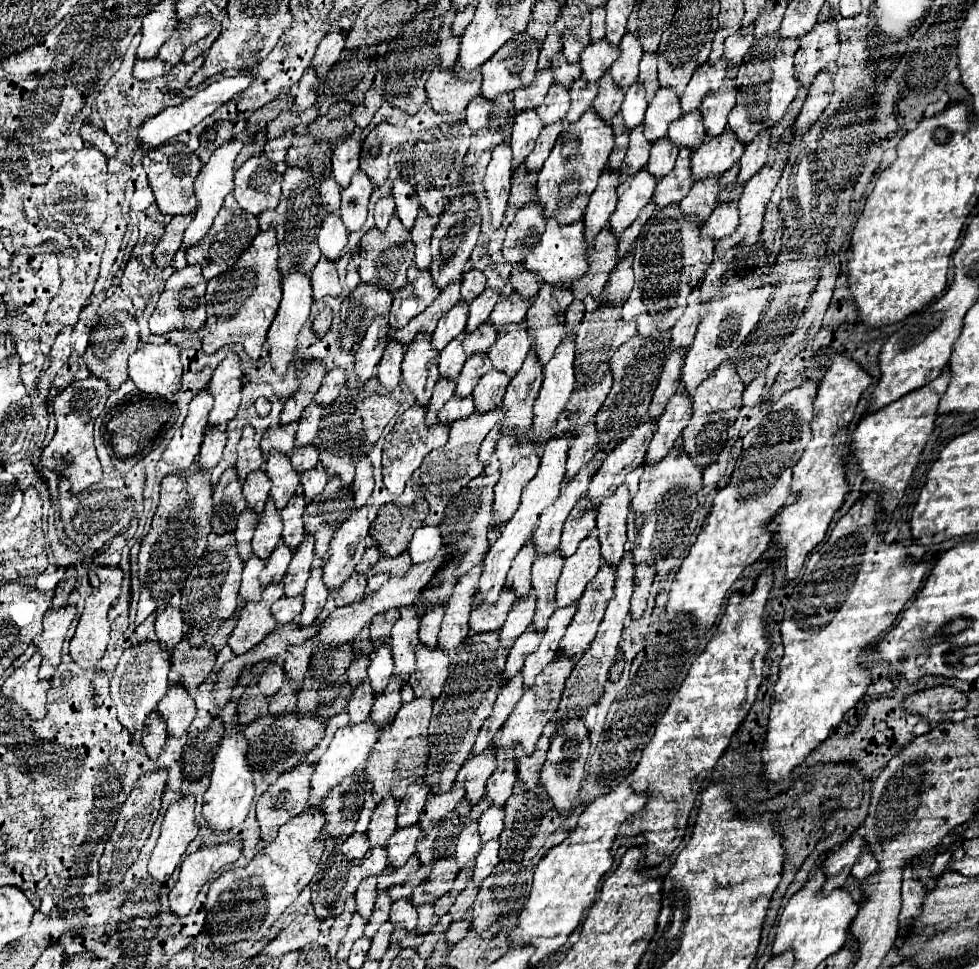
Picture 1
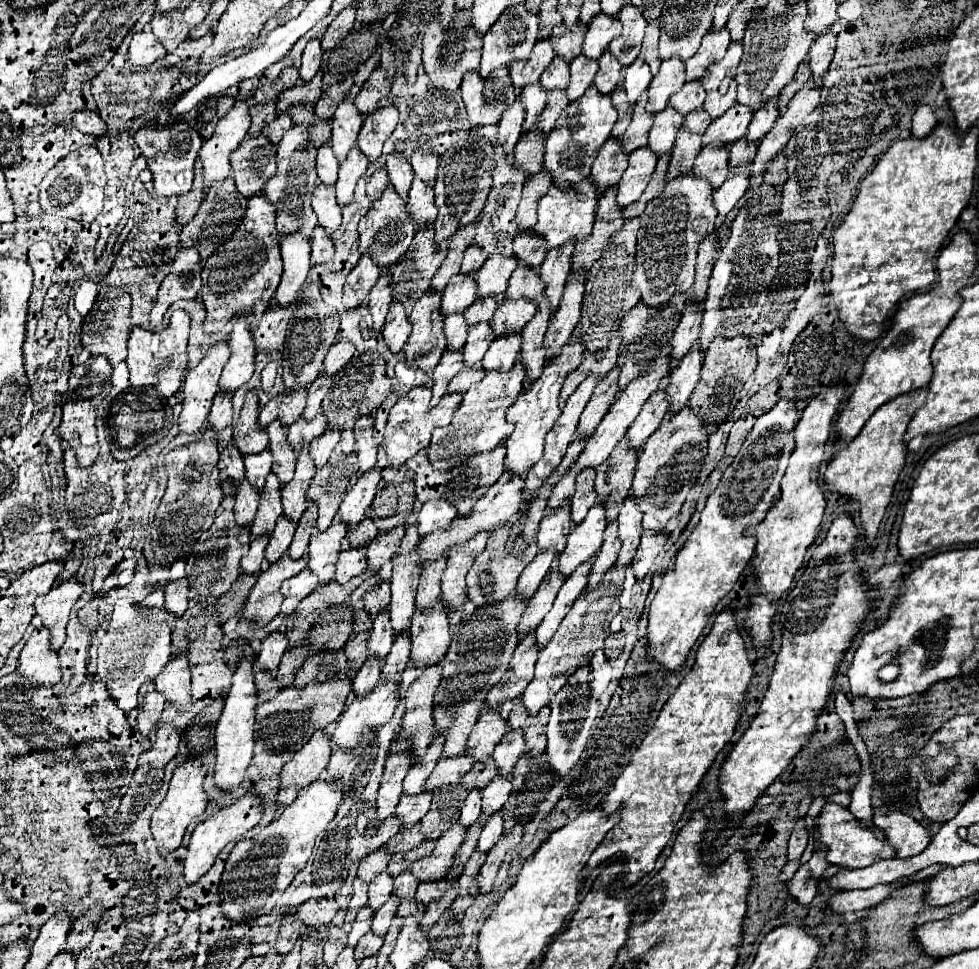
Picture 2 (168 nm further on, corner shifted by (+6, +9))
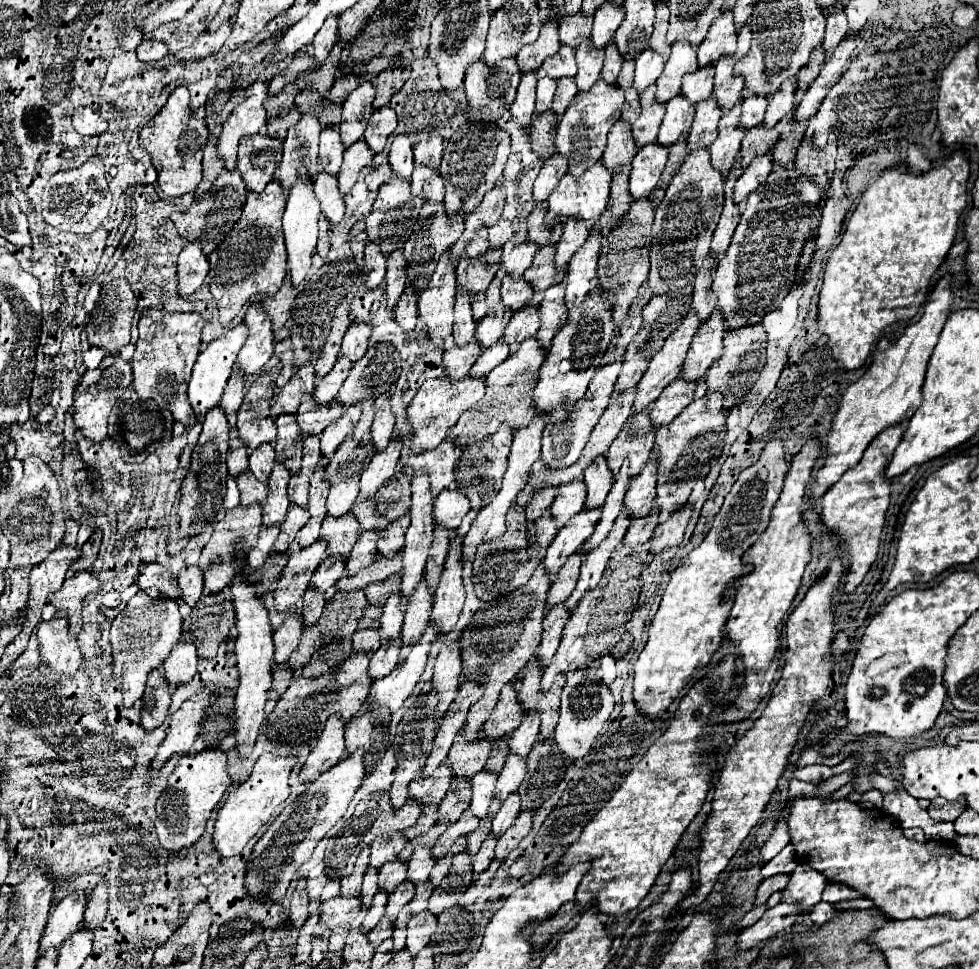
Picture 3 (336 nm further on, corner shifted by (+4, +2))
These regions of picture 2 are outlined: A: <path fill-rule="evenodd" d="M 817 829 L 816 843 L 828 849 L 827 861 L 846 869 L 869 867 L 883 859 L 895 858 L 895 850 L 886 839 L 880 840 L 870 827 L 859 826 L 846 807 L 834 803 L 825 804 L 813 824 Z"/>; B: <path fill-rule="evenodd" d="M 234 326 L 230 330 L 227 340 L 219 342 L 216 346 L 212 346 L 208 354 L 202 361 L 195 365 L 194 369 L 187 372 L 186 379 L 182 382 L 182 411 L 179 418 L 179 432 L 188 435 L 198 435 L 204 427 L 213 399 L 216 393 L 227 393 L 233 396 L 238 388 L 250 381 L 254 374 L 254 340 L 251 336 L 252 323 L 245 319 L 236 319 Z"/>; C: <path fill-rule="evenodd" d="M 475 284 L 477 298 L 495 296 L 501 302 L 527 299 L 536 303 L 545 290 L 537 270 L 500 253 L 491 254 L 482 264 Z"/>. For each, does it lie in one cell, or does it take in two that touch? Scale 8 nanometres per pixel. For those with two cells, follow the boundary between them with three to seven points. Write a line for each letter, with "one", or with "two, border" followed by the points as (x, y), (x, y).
A: one
B: two, border (227, 340), (229, 356), (218, 379), (219, 391)
C: two, border (519, 264), (511, 272), (505, 291), (499, 298)

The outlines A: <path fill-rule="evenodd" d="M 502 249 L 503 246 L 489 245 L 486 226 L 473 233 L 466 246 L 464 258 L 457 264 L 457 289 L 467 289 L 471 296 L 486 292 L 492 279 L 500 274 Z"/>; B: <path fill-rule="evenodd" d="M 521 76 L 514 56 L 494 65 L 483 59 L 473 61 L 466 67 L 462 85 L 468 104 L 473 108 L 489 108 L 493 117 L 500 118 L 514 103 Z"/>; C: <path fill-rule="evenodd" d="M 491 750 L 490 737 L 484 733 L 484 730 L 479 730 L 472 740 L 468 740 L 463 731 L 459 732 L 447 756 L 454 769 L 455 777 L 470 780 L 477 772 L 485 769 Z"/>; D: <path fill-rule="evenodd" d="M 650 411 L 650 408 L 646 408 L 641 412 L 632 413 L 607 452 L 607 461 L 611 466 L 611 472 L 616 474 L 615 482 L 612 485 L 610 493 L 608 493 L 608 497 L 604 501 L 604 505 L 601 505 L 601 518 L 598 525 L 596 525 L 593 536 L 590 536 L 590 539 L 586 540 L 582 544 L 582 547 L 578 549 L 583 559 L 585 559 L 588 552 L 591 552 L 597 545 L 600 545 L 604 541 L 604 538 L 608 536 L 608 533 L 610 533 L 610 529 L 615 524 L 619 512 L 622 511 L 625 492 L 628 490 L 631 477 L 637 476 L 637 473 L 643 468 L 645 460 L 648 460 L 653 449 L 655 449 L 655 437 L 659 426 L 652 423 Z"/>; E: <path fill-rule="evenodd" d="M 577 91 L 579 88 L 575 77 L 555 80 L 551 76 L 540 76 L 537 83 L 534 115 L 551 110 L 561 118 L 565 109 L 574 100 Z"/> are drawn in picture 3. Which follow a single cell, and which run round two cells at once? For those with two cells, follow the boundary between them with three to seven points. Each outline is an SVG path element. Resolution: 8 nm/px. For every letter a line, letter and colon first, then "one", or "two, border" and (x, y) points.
A: two, border (489, 245), (482, 255), (474, 258), (464, 258)
B: one
C: one
D: two, border (616, 474), (621, 464), (626, 460), (628, 462), (628, 473), (631, 476)
E: two, border (557, 80), (554, 95), (550, 109)

